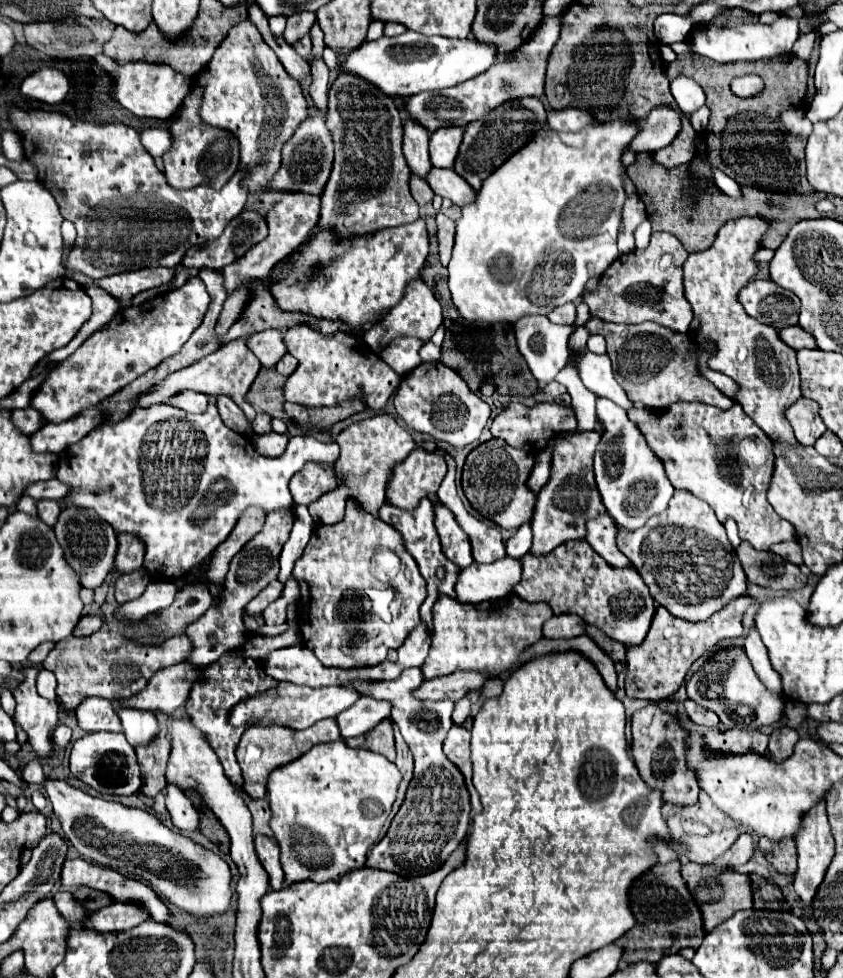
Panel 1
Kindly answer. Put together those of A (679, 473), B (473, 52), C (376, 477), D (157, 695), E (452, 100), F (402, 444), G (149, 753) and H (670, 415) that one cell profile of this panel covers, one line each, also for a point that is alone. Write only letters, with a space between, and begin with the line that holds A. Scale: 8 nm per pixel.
A H
B
C F
D
E
G

